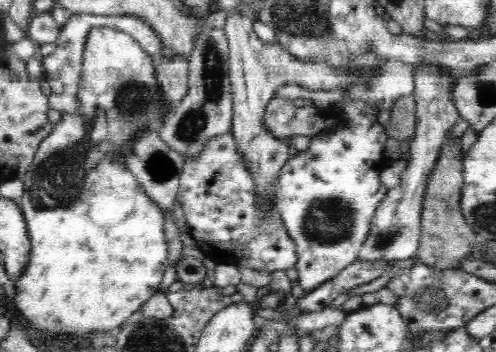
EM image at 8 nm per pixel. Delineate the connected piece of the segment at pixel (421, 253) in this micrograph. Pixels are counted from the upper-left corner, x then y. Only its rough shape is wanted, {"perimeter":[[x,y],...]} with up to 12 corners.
{"perimeter":[[441,144],[415,257],[458,270],[480,237],[461,212],[460,144]]}

